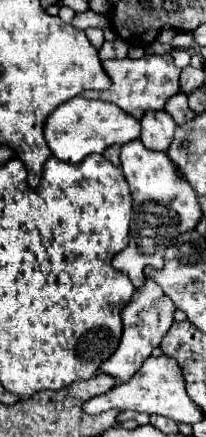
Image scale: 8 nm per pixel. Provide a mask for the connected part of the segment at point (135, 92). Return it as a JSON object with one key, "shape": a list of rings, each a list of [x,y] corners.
{"shape":[[[145,54],[139,60],[131,60],[131,58],[123,58],[123,60],[105,60],[103,62],[105,72],[109,74],[113,86],[108,90],[88,91],[83,90],[80,95],[87,99],[99,99],[106,102],[117,104],[121,110],[125,110],[127,114],[135,116],[135,118],[143,118],[145,112],[149,110],[163,110],[165,102],[179,94],[179,74],[181,70],[173,64],[171,54]]]}

